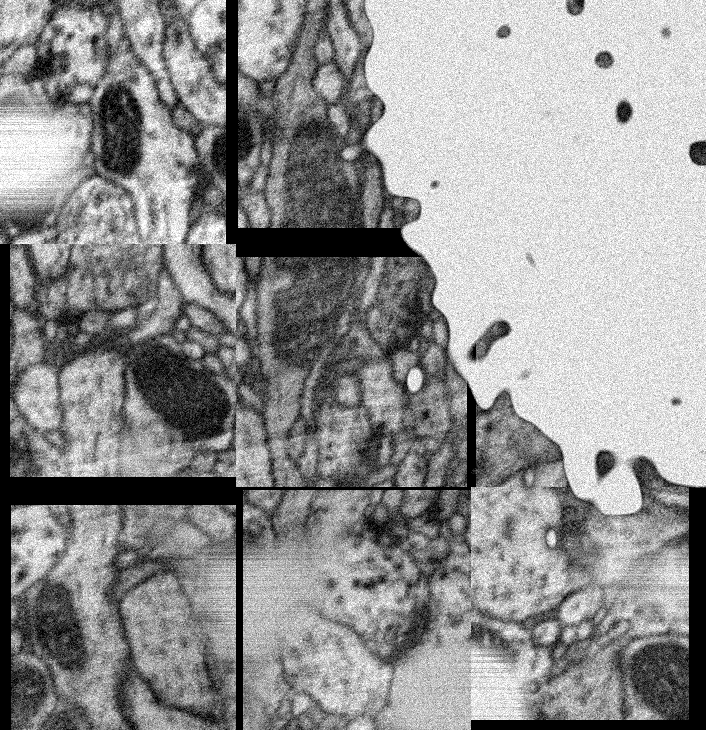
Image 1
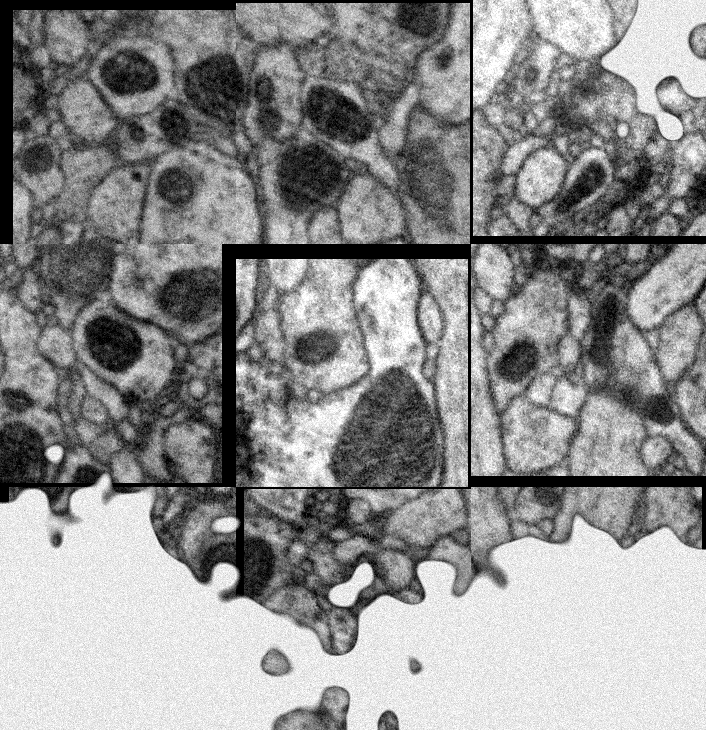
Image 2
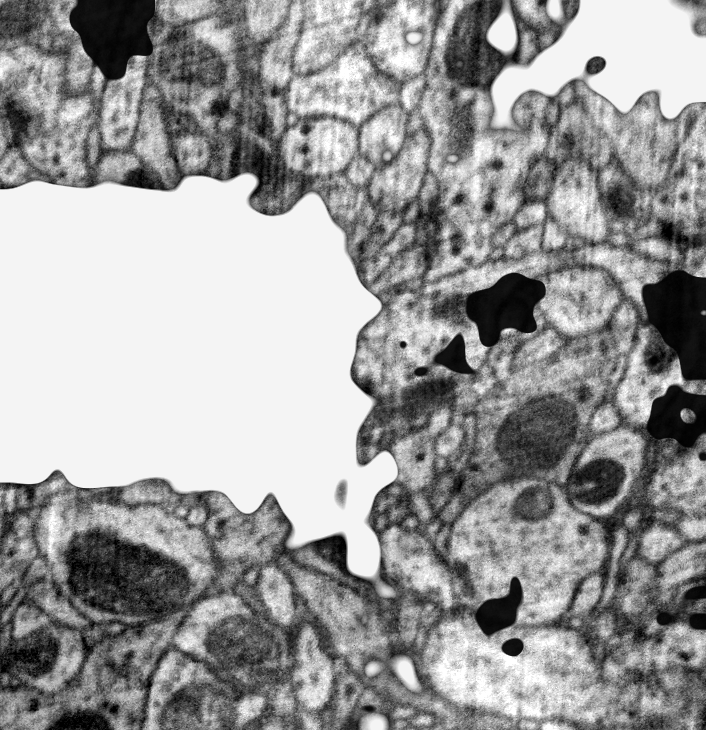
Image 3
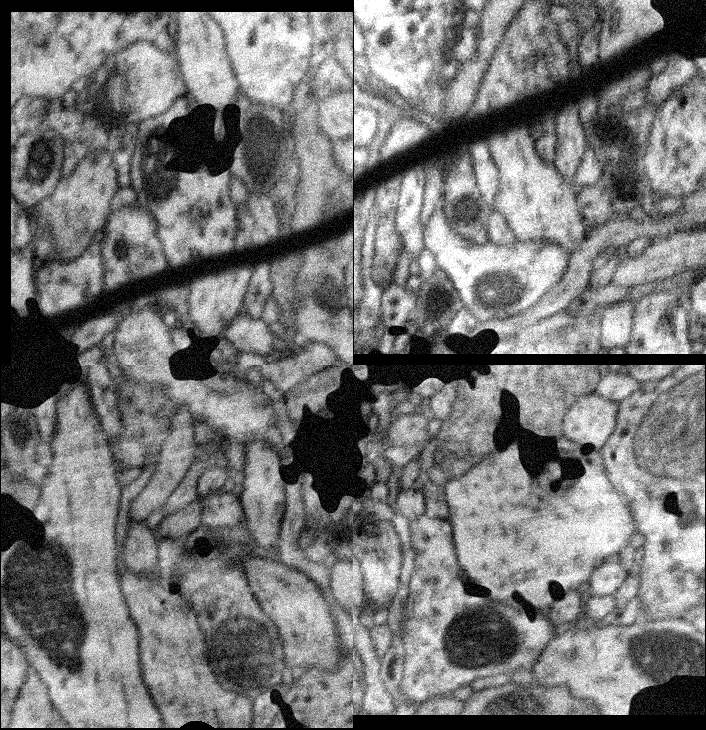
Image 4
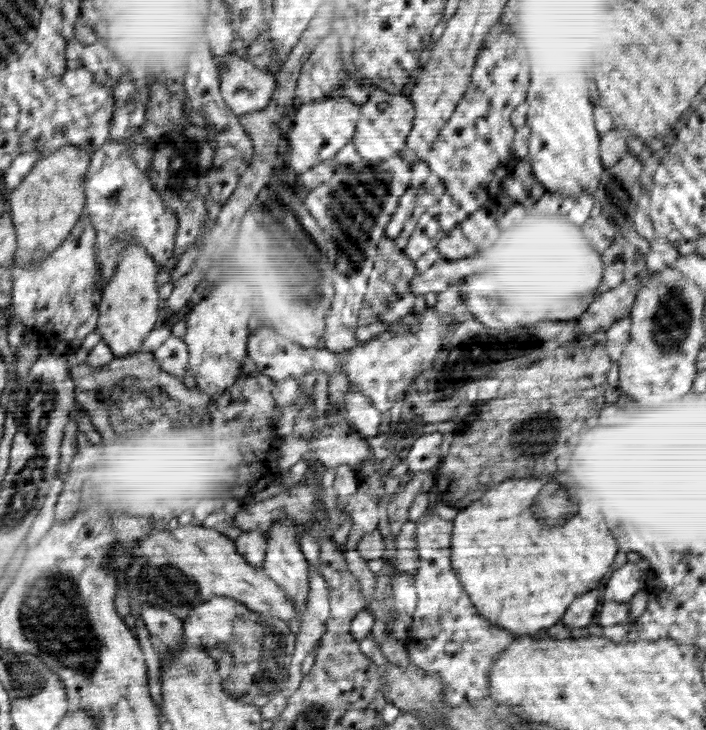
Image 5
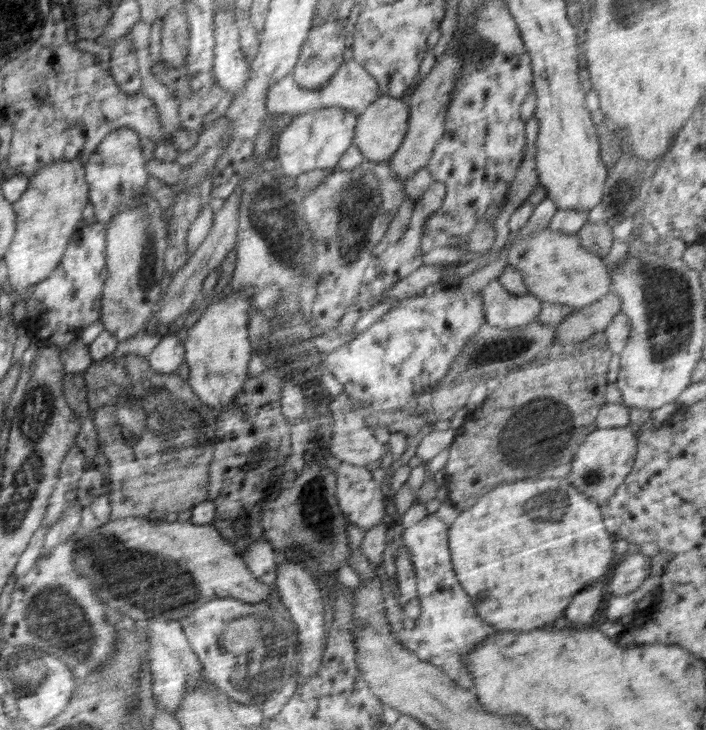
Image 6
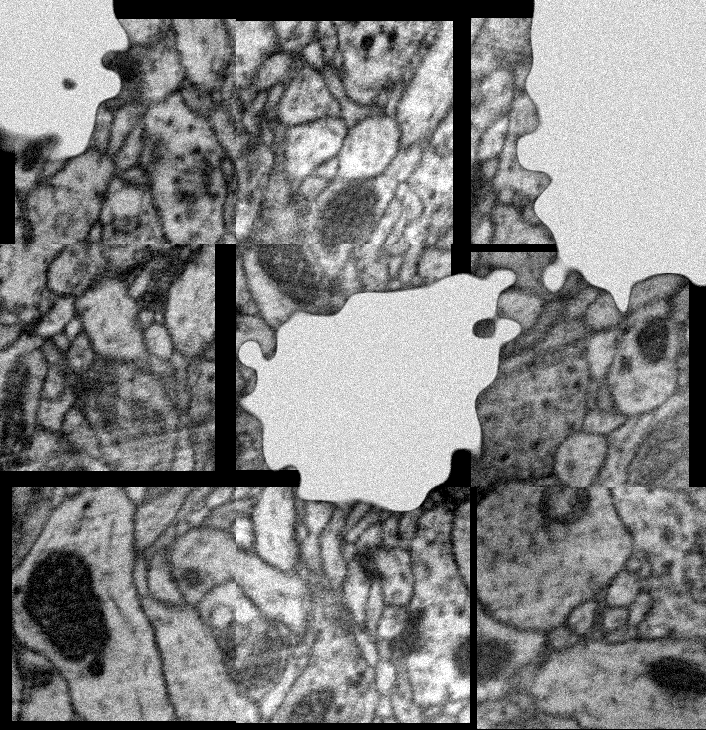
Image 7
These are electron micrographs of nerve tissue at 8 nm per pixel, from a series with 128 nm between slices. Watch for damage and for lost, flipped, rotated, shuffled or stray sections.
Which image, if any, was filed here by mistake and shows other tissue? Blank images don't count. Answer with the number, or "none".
2

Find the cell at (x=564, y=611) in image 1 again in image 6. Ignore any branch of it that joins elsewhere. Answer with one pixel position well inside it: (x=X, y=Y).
(x=633, y=569)

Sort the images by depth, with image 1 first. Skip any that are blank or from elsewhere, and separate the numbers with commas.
1, 4, 7, 5, 6, 3

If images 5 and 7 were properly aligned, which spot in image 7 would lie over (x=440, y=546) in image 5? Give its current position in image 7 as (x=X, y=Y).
(x=439, y=539)

